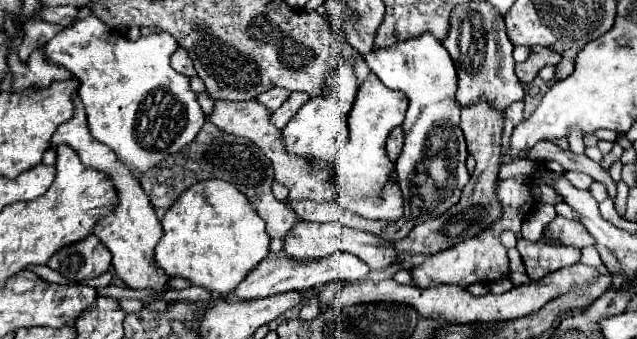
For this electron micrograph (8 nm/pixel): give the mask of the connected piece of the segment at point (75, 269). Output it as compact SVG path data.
M94 236L60 248L46 266L60 272L68 280L88 280L104 274L110 268L110 250Z

